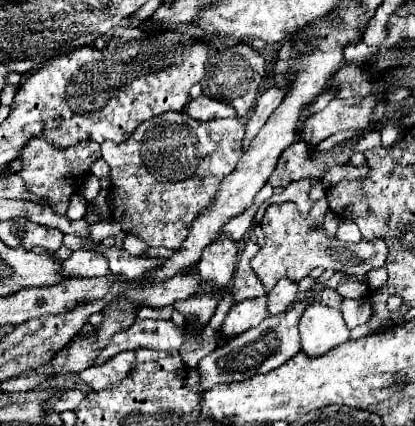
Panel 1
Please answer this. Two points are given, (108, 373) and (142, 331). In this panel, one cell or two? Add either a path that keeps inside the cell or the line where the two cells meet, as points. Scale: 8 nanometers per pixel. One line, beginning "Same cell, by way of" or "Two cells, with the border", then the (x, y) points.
Two cells, with the border (95, 364), (104, 364), (106, 363), (106, 361), (112, 359), (114, 355), (120, 354), (121, 352), (136, 350)

